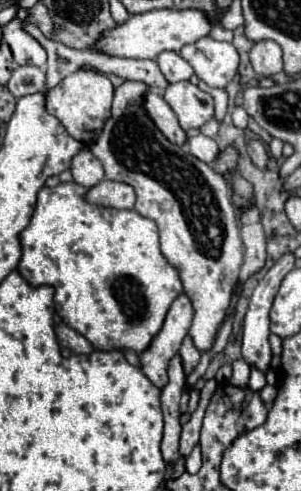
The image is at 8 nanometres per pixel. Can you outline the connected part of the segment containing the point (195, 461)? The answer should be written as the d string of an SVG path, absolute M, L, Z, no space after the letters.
M197 444L193 448L193 452L189 454L189 458L187 458L187 472L189 474L197 474L199 468L201 468L201 446Z

